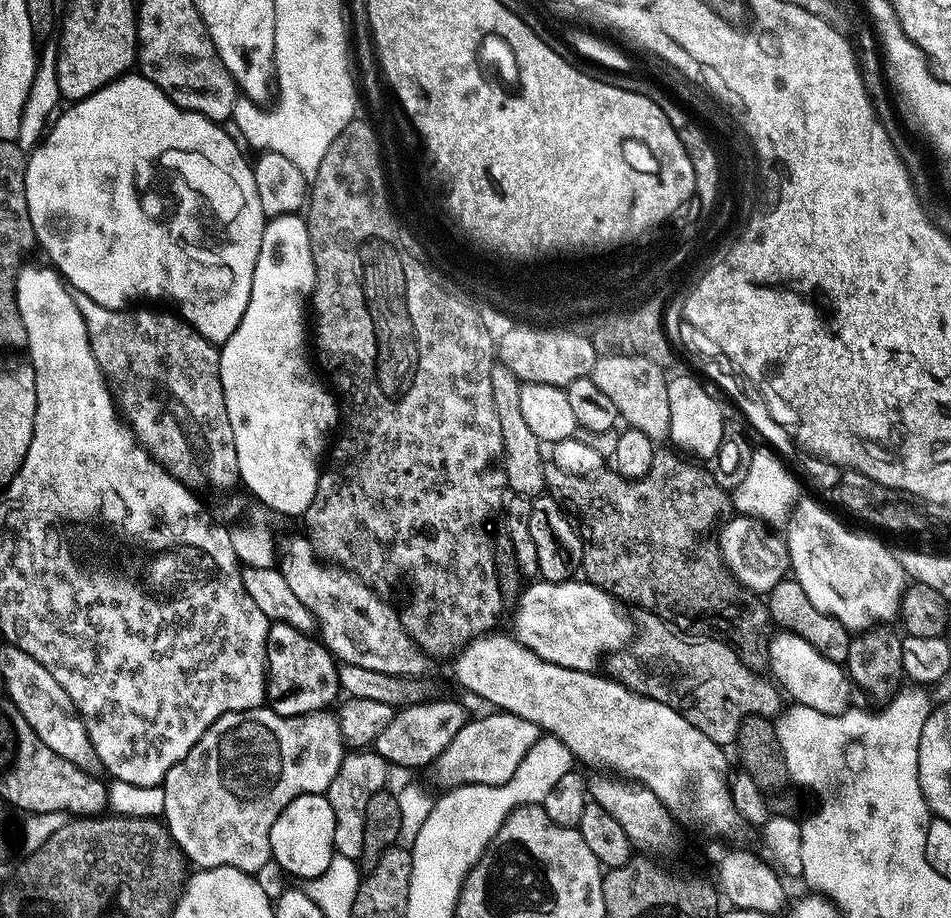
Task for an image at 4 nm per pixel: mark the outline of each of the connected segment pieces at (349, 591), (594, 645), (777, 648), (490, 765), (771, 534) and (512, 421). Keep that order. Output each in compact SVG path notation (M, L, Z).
M299 534L282 548L282 555L278 560L280 573L286 578L290 590L298 597L298 602L310 610L315 627L318 629L319 639L325 648L336 657L341 665L362 666L365 670L378 670L378 674L394 674L395 676L411 676L420 678L430 664L429 657L425 656L423 649L416 645L411 634L402 626L400 612L392 608L387 599L379 596L375 588L364 583L358 576L353 576L346 569L339 566L329 566L321 562L312 550L312 543L307 535Z
M580 578L564 580L560 584L552 584L549 580L532 582L521 591L519 600L514 605L516 617L512 620L511 631L514 638L522 646L526 646L534 654L538 654L540 660L545 660L558 666L566 666L570 670L582 670L583 672L596 672L596 663L609 654L619 651L629 643L634 632L634 626L620 613L621 605L598 586L585 582Z
M780 630L771 637L769 669L771 679L787 695L789 692L795 703L810 706L810 710L818 710L827 716L837 716L848 711L853 703L854 688L848 679L847 671L841 665L830 662L830 658L818 654L818 650L810 646L810 642L798 638L792 632Z
M492 710L489 713L489 716L480 716L477 720L476 717L469 719L462 730L454 734L454 742L450 742L450 746L446 746L446 750L442 750L434 762L431 772L440 790L460 788L464 784L494 786L510 782L514 770L518 770L530 746L534 746L534 742L542 735L534 722L526 722L512 712Z
M732 514L728 521L718 528L720 541L720 553L724 559L724 565L730 570L730 574L744 588L757 594L767 594L778 586L778 582L786 579L790 572L788 563L788 545L785 537L780 536L779 531L773 530L762 520L755 520L753 516Z
M499 362L493 364L490 390L494 390L494 410L498 414L498 426L502 426L504 469L508 479L508 488L515 495L535 498L545 491L546 452L542 447L542 442L530 430L526 417L522 414L522 390L520 386L520 381L516 379L514 374L510 374L510 370L506 370L504 364Z

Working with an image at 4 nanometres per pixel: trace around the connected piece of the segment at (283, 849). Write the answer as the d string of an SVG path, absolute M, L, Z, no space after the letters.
M324 794L295 796L278 814L270 830L272 860L284 872L297 876L301 882L318 878L330 866L334 855L334 812Z

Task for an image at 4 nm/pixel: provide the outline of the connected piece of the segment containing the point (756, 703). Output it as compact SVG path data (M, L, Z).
M644 612L641 617L640 626L638 622L634 639L630 644L630 648L636 651L636 656L612 654L607 657L606 672L611 679L618 681L619 684L625 684L629 690L637 692L639 696L649 696L652 700L670 706L675 712L680 712L682 718L686 718L686 722L702 730L706 738L721 746L735 745L738 726L748 716L772 718L781 711L781 689L761 673L747 669L742 664L739 654L729 644L723 644L721 640L711 638L689 638L673 628L667 620L661 616L655 616L652 612Z

